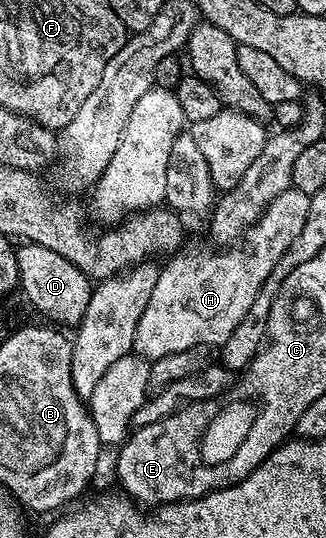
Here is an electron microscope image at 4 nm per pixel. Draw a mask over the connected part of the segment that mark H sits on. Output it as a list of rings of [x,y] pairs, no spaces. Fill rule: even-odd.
[[[294,187],[277,195],[247,230],[247,253],[227,253],[231,251],[195,245],[191,253],[172,256],[168,260],[171,262],[160,268],[153,295],[145,306],[145,315],[141,315],[141,323],[137,323],[134,352],[140,357],[154,359],[198,345],[223,346],[225,339],[233,335],[233,327],[245,319],[245,311],[249,311],[253,299],[257,299],[257,291],[265,287],[265,279],[269,279],[273,267],[277,267],[277,259],[281,259],[281,255],[289,251],[289,243],[301,235],[310,202],[308,194]]]

